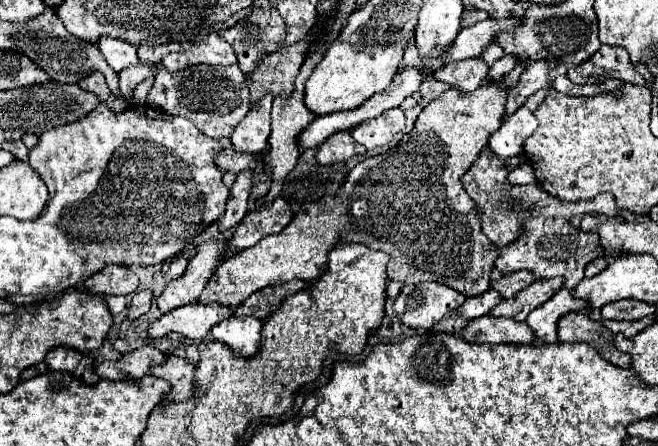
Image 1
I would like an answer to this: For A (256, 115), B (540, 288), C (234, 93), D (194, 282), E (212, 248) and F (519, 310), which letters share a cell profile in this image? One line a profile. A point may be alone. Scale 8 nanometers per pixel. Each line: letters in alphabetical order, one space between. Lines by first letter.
A
B F
C
D E

